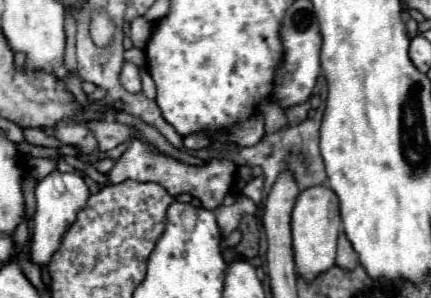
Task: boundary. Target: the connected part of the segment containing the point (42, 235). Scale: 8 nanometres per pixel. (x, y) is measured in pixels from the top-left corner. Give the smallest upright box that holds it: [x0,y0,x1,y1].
[31,170,91,266]

